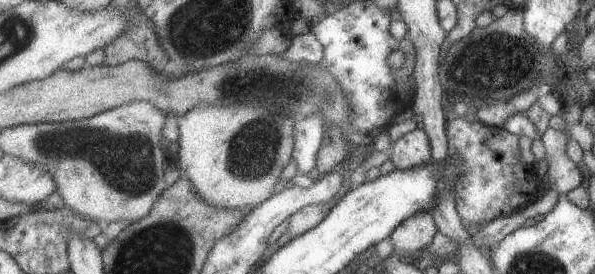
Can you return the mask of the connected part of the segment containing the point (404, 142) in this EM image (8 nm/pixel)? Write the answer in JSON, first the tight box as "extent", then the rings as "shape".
{"extent":[392,129,434,170],"shape":[[[423,129],[404,134],[394,144],[392,162],[399,170],[413,170],[434,162],[434,148],[429,132]]]}

